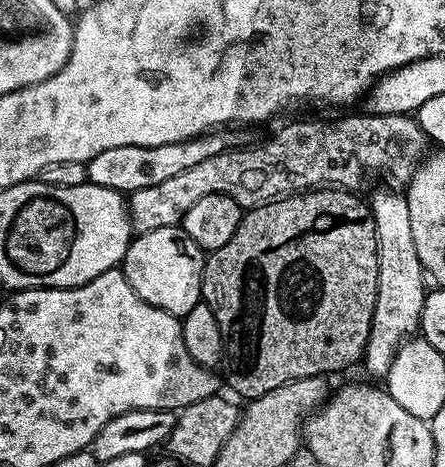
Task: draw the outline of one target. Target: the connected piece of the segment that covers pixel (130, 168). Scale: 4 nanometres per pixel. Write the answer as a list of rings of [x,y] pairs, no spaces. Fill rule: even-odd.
[[[212,131],[181,143],[165,143],[161,147],[109,147],[109,151],[101,151],[101,155],[86,162],[87,180],[97,187],[109,187],[130,195],[145,187],[154,187],[156,183],[165,183],[165,179],[173,179],[173,175],[181,175],[181,171],[189,171],[189,167],[197,167],[197,163],[205,163],[205,159],[226,149],[242,146],[244,141],[239,133],[242,132]]]

